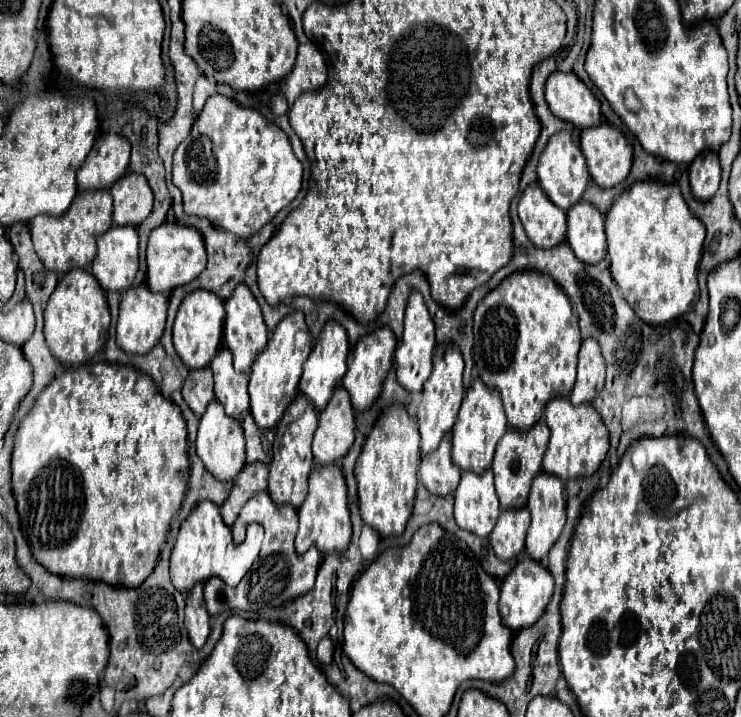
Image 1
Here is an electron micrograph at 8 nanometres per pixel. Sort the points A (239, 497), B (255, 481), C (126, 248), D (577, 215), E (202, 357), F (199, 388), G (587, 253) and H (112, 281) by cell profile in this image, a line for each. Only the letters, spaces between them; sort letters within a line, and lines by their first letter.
A B
C H
D G
E
F

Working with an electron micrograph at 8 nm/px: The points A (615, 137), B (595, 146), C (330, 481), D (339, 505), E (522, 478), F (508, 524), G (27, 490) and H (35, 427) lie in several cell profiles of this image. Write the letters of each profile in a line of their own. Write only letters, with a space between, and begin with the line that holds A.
A B
C D
E
F
G H

